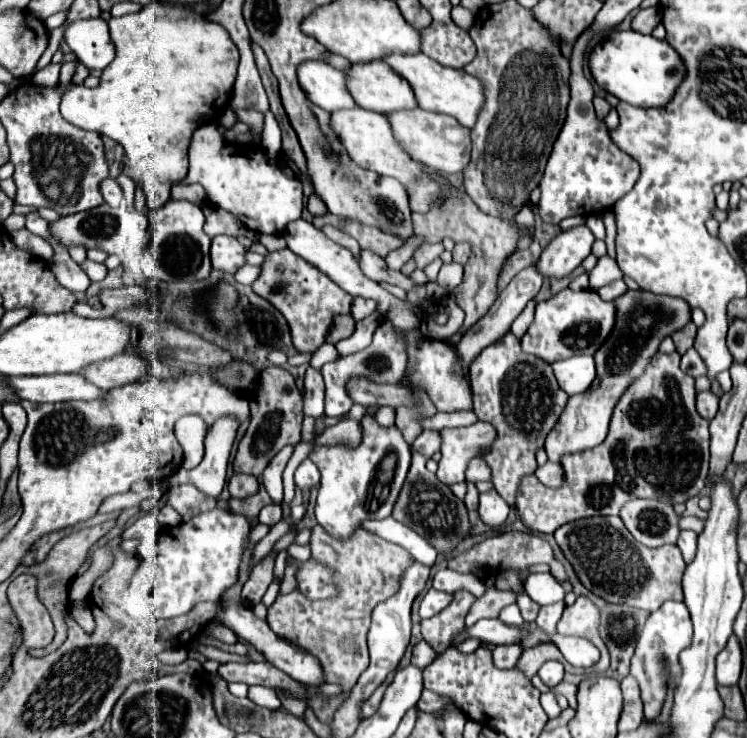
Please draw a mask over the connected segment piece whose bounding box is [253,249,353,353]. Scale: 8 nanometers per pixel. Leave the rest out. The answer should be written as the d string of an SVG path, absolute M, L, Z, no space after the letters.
M289 249L269 253L261 269L261 277L253 283L253 291L283 313L291 327L293 345L297 347L297 351L315 353L319 345L325 343L325 333L331 325L331 317L349 313L353 297L339 285L335 285L325 273L303 261L299 255L291 253Z

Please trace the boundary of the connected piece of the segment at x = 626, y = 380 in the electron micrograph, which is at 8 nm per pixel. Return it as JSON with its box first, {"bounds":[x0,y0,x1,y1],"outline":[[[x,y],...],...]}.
{"bounds":[545,291,691,463],"outline":[[[627,291],[625,295],[615,299],[615,305],[617,323],[609,339],[595,353],[597,377],[591,389],[569,397],[567,409],[563,409],[563,417],[559,417],[559,425],[555,425],[555,429],[545,439],[545,451],[549,455],[549,461],[559,463],[561,455],[565,453],[593,449],[603,443],[609,431],[613,407],[619,401],[621,393],[631,385],[635,377],[645,371],[649,359],[657,353],[661,339],[691,321],[691,307],[685,301],[667,295],[655,295],[649,291]]]}

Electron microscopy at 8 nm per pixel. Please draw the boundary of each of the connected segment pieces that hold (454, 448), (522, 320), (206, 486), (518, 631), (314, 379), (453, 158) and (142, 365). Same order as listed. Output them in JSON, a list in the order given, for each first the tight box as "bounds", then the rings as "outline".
[{"bounds":[437,421,495,485],"outline":[[[477,421],[469,427],[459,429],[443,429],[441,431],[443,445],[441,445],[441,461],[437,477],[447,483],[455,485],[465,481],[465,471],[471,459],[483,457],[491,451],[491,445],[495,443],[495,427],[489,423]]]},{"bounds":[511,299,535,337],"outline":[[[535,299],[533,301],[529,301],[527,303],[527,307],[521,311],[521,315],[513,321],[513,325],[511,325],[511,331],[517,335],[517,337],[523,337],[523,333],[527,331],[527,327],[531,325],[531,321],[533,321],[533,311],[535,311]]]},{"bounds":[169,417,239,497],"outline":[[[221,417],[221,421],[215,421],[215,425],[209,429],[205,439],[205,457],[201,465],[197,465],[191,471],[179,469],[175,475],[169,477],[169,483],[171,485],[189,483],[209,497],[219,497],[225,485],[227,461],[237,427],[239,421],[235,421],[235,417]]]},{"bounds":[465,619,529,645],"outline":[[[481,619],[471,629],[465,629],[469,637],[477,637],[489,645],[505,645],[505,643],[521,643],[529,633],[521,627],[509,627],[499,619]]]},{"bounds":[305,365,325,419],"outline":[[[311,365],[307,367],[305,373],[305,415],[311,415],[315,419],[319,419],[323,415],[323,399],[325,399],[325,385],[323,385],[323,375],[319,373],[319,369],[313,369]]]},{"bounds":[387,107,471,175],"outline":[[[417,107],[417,109],[389,113],[387,119],[391,123],[391,129],[395,131],[395,139],[399,141],[399,145],[403,145],[403,149],[407,149],[411,159],[421,161],[429,169],[439,171],[443,175],[461,173],[467,167],[469,155],[471,155],[469,129],[459,125],[459,121],[455,121],[453,117],[443,113],[423,111]]]},{"bounds":[81,353,149,389],"outline":[[[119,353],[119,357],[111,357],[111,361],[99,361],[99,365],[91,365],[91,369],[83,369],[81,377],[99,385],[99,389],[113,389],[125,383],[133,383],[149,373],[147,361],[141,357],[133,357],[127,353]]]}]

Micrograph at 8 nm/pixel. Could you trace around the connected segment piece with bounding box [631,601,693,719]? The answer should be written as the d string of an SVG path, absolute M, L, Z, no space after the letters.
M667 601L655 613L649 615L645 629L639 637L635 655L631 659L631 675L637 679L641 689L641 699L645 705L645 717L655 719L661 713L665 695L667 695L667 681L669 677L679 679L679 653L691 645L691 617L685 603Z

